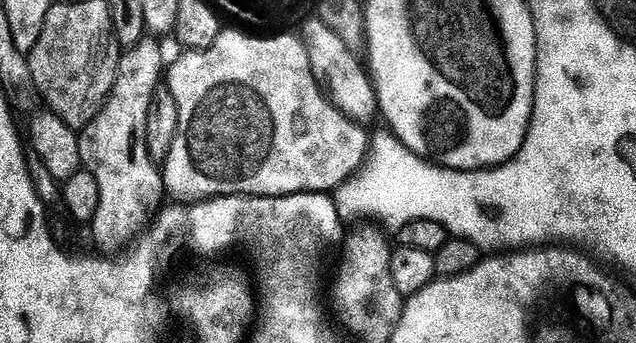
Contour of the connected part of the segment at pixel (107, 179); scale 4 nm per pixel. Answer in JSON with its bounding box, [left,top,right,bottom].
[80,49,166,198]

